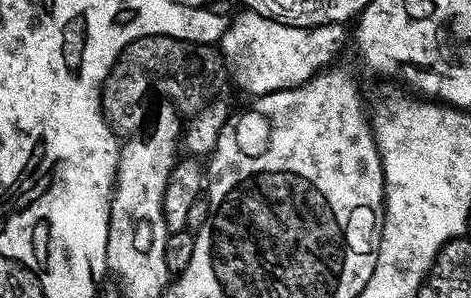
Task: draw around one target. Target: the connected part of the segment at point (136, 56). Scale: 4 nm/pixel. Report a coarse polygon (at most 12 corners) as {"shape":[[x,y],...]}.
{"shape":[[142,36],[101,89],[103,118],[130,138],[154,92],[184,117],[216,99],[218,47]]}

